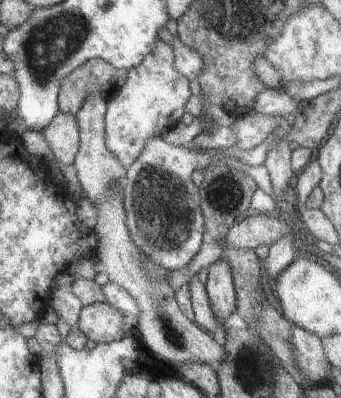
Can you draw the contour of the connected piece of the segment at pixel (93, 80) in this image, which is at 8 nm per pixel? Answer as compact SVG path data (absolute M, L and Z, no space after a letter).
M103 59L87 61L62 81L58 110L76 115L91 93L110 100L125 84L127 75L127 70L117 69Z

